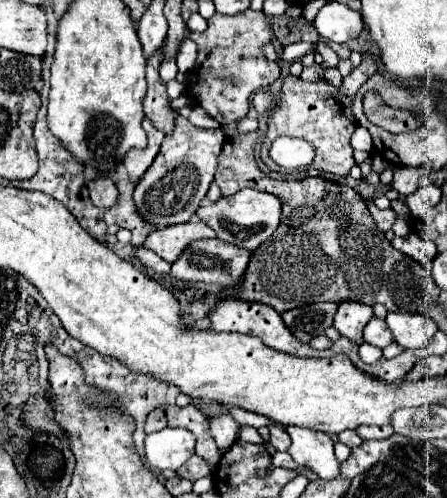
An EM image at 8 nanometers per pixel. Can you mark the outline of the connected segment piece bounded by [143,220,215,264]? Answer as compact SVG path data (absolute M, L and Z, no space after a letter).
M195 220L195 222L173 224L163 230L155 230L147 236L143 246L151 248L163 260L173 264L191 242L205 240L205 238L215 238L215 232L201 220Z

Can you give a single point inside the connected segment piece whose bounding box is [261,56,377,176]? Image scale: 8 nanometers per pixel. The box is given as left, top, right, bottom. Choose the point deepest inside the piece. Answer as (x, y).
(315, 111)

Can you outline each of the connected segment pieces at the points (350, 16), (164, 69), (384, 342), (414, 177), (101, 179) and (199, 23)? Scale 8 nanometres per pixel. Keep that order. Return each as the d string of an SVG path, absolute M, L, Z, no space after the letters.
M327 2L319 10L313 26L319 32L319 36L323 36L325 40L341 44L341 42L347 42L361 34L363 20L361 20L359 12L351 10L345 4Z
M171 58L171 60L163 62L163 64L161 64L161 70L159 70L159 74L161 74L161 78L163 78L163 82L165 82L165 84L167 84L167 82L171 82L171 80L175 80L175 76L177 76L175 58Z
M371 318L371 322L365 326L365 332L363 332L363 340L367 344L373 344L377 348L387 348L393 338L391 338L391 330L387 330L387 324L385 320L379 320L379 318Z
M403 166L395 168L395 178L393 178L393 188L401 194L401 196L409 196L417 190L419 182L425 176L419 174L419 170L403 170Z
M99 174L95 176L95 180L89 182L89 192L91 192L91 200L95 206L113 206L117 200L117 188L113 184L111 178L107 178L107 174Z
M195 12L195 14L189 18L189 22L187 22L187 30L189 30L189 32L205 32L205 30L207 30L207 20Z

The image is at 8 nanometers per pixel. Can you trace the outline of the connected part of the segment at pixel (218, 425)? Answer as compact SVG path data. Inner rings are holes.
M219 404L221 406L221 412L209 420L211 424L211 434L217 442L217 448L221 452L225 452L235 440L237 440L237 430L239 430L239 424L231 418L231 414L227 412L229 406L227 404Z

